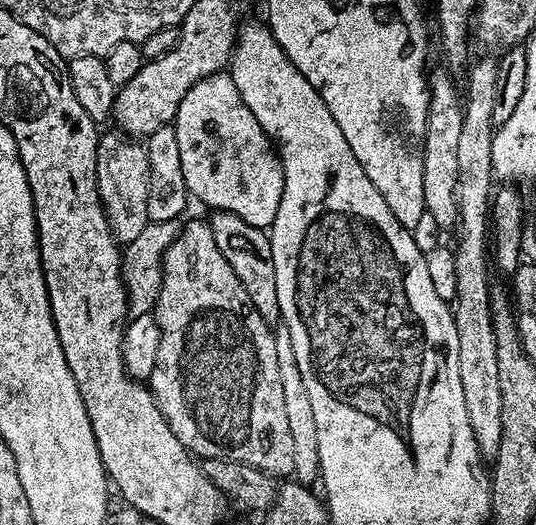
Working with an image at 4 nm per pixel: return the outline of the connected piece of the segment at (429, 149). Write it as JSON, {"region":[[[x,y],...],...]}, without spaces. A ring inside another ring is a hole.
{"region":[[[432,70],[429,75],[429,113],[427,128],[423,138],[423,172],[421,185],[425,189],[423,210],[439,227],[454,228],[459,221],[457,205],[457,148],[461,138],[461,121],[463,120],[463,104],[461,93],[455,89],[452,76],[446,70]]]}

